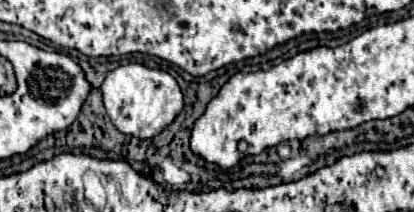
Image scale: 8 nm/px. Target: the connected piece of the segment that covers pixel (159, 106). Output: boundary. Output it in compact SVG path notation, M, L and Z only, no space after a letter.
M125 64L109 72L103 82L103 104L119 132L147 140L163 132L183 110L183 94L169 72L143 64Z

